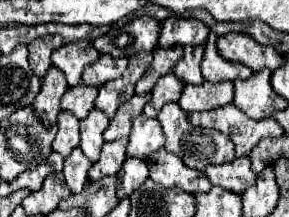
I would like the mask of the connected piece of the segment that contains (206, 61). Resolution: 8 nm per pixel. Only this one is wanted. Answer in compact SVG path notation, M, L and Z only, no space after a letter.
M209 34L209 40L205 44L205 56L201 62L203 78L207 82L225 82L225 80L247 80L251 76L251 70L243 64L235 64L229 60L223 60L217 50L217 34Z

